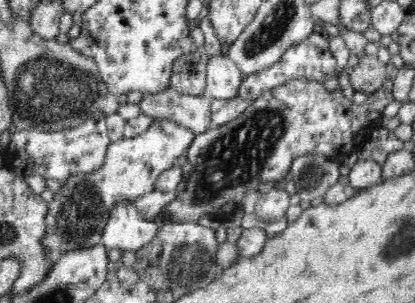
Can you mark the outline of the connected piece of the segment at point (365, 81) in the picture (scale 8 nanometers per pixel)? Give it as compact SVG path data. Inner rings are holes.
M360 55L359 61L352 70L349 77L355 90L364 91L371 95L376 92L387 79L387 66L377 58L377 55Z

